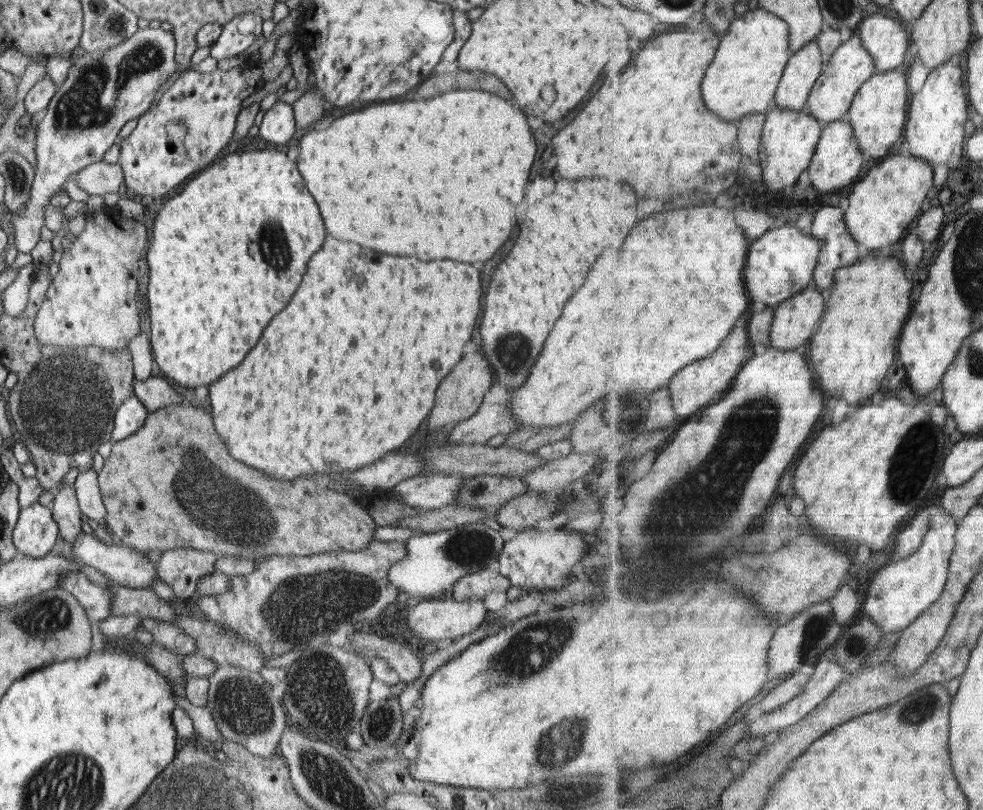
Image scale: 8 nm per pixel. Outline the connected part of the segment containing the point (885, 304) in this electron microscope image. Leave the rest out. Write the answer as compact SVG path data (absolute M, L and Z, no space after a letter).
M879 251L873 252L854 266L845 266L837 270L836 284L829 298L829 306L818 334L812 339L811 359L818 382L829 394L847 398L852 404L872 400L878 388L892 372L892 366L898 358L904 326L910 320L914 310L914 282L908 278L906 268L898 258L887 258Z

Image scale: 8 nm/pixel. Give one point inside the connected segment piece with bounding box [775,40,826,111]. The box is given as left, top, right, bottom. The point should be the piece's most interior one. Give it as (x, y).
(807, 67)

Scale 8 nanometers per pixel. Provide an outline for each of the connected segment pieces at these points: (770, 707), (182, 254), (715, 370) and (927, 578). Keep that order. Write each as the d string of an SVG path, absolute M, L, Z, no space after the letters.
M805 670L789 676L786 682L774 688L762 701L762 708L766 713L775 712L785 704L792 702L797 696L800 696L808 683L810 683L811 671Z
M258 150L258 152L242 152L242 154L229 154L224 160L216 160L214 163L198 172L198 176L186 184L186 188L176 194L170 200L165 201L162 210L158 212L158 218L154 222L152 230L152 242L147 252L147 262L149 270L148 284L148 306L149 320L152 324L152 354L158 368L164 372L168 378L175 380L181 386L195 388L201 384L207 387L216 382L220 376L224 376L228 370L236 368L246 354L256 346L260 340L262 330L268 326L268 322L284 310L284 306L290 302L292 294L298 290L302 276L306 272L306 266L316 254L326 238L324 232L324 222L318 212L318 206L308 192L304 178L300 176L298 168L294 162L286 158L282 152L274 150Z
M742 323L733 330L733 333L725 340L725 344L713 356L703 358L702 361L687 366L674 377L669 387L680 418L692 416L700 408L708 407L727 396L738 375L742 372L744 364L751 360L750 354L748 354L748 350L750 350L748 346L750 346L750 332L747 324Z
M941 506L935 509L933 520L932 530L922 549L899 563L889 562L878 571L869 589L864 612L879 622L888 633L911 627L941 600L949 586L953 574L953 557L958 544L959 518Z

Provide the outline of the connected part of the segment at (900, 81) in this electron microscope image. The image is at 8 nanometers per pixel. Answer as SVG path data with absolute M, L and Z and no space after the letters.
M898 70L878 73L866 82L853 105L849 118L856 127L862 150L871 158L888 156L892 146L904 136L904 130L907 130L909 125L908 114L911 114L912 107L910 107L908 74Z

